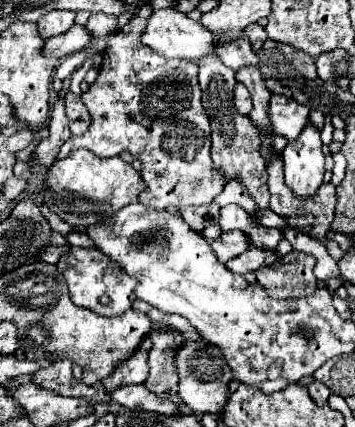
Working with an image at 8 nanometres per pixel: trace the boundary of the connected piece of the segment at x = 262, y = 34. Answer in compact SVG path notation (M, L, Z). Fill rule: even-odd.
M259 24L247 26L247 28L243 30L243 34L245 34L245 38L251 42L251 48L253 48L255 52L257 52L257 50L263 46L263 42L267 40L267 32L265 32L265 28L259 26Z

